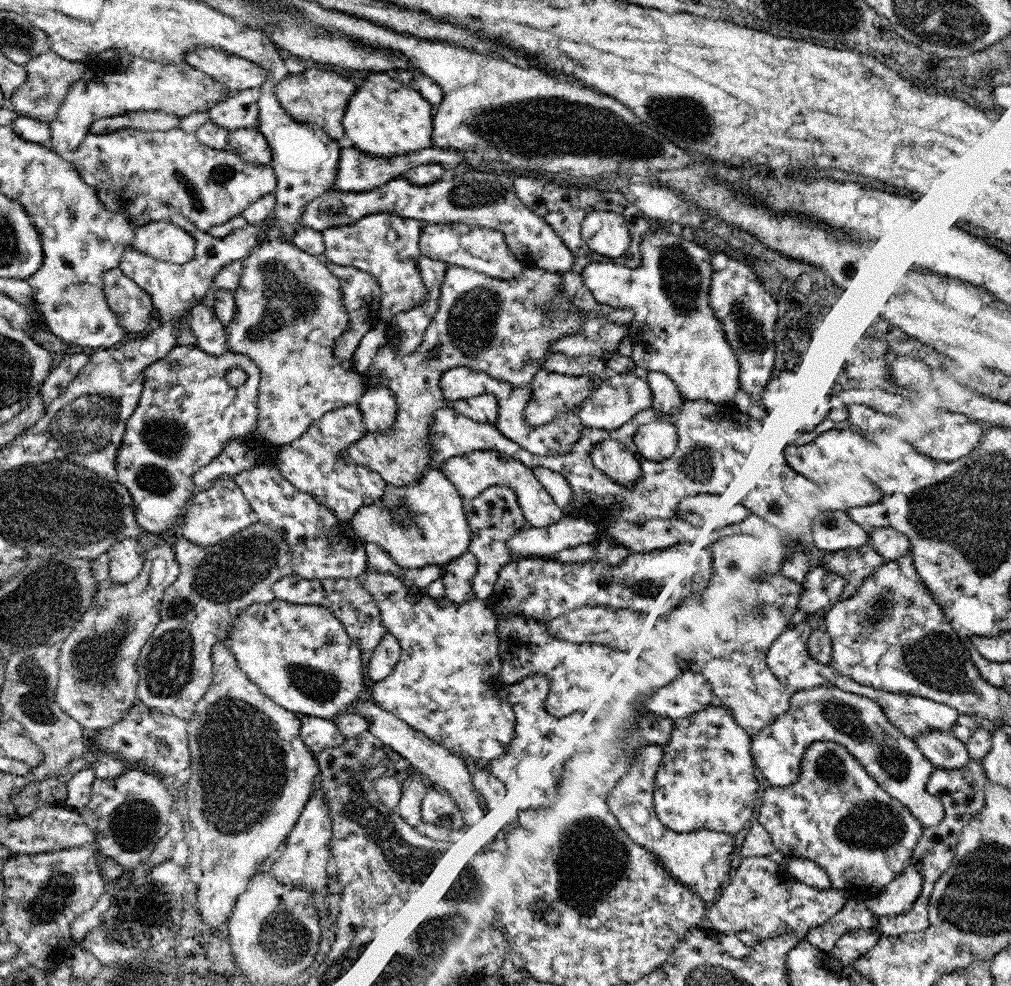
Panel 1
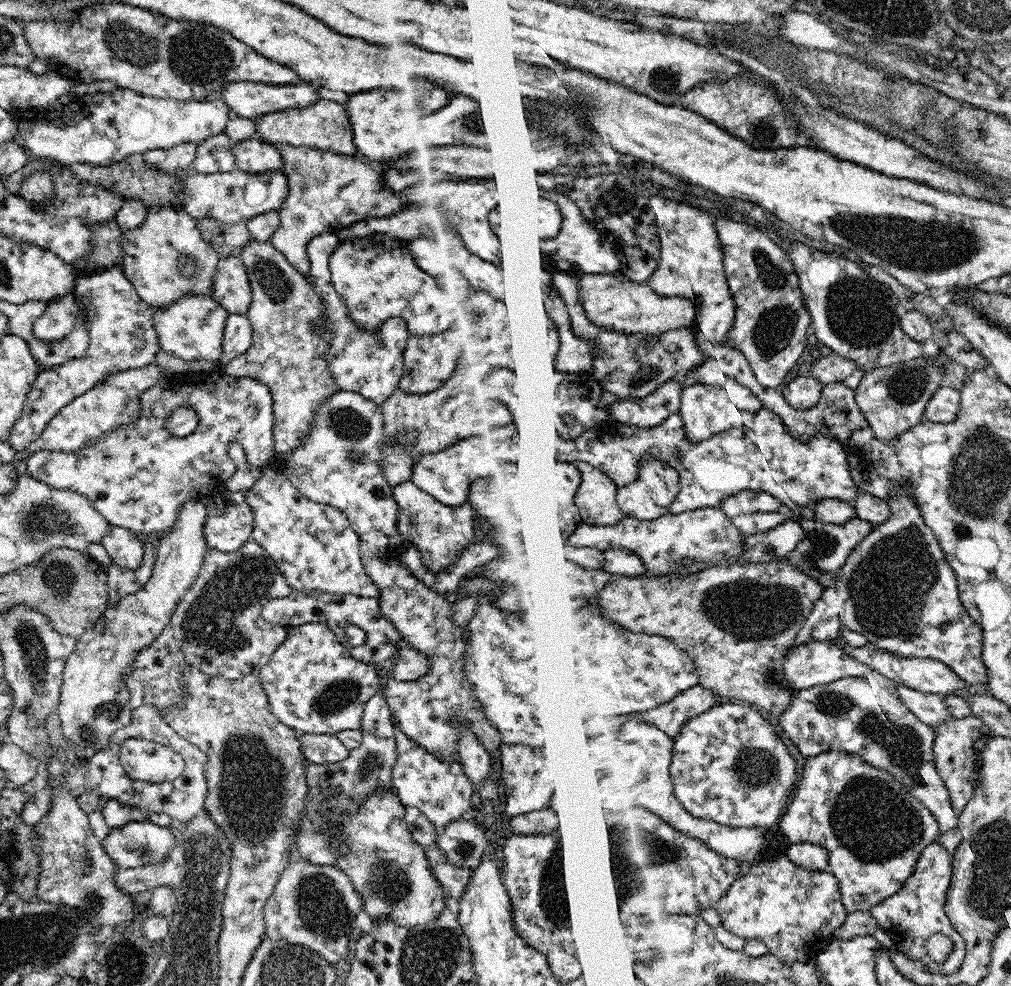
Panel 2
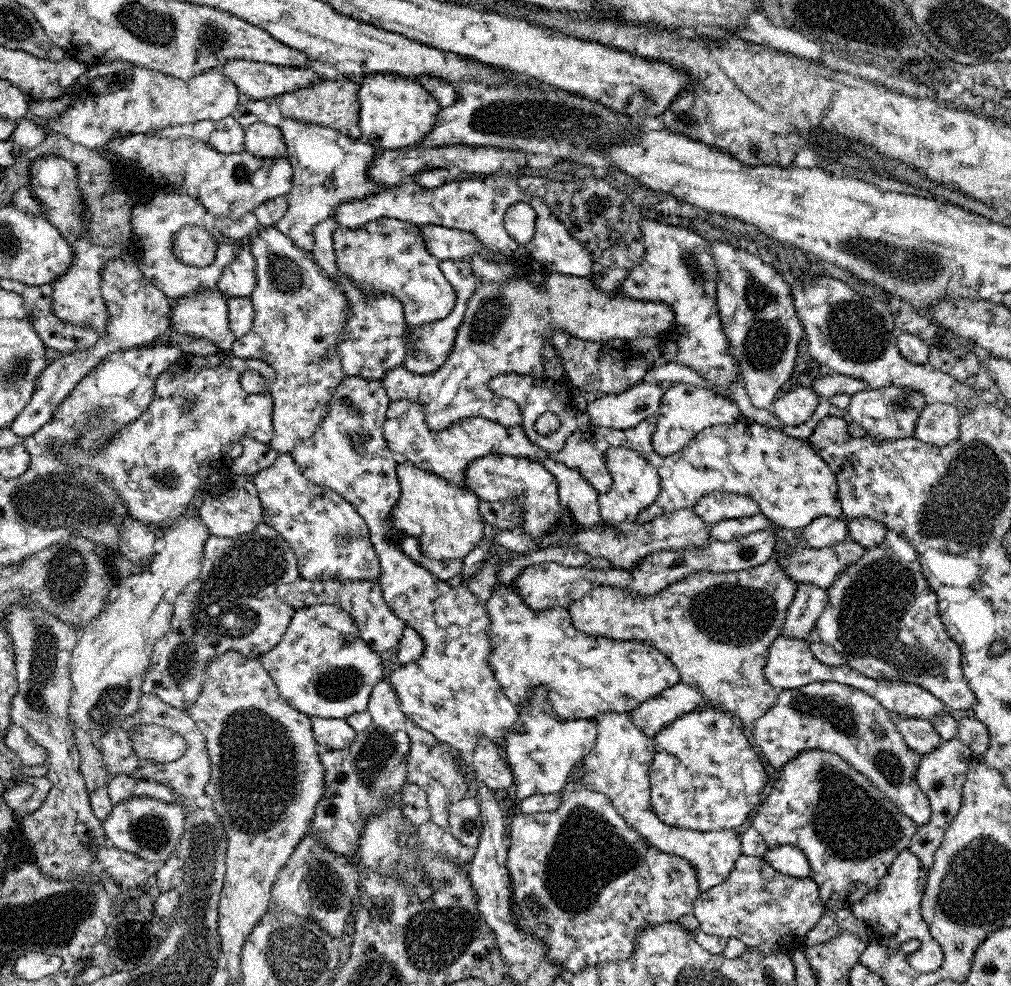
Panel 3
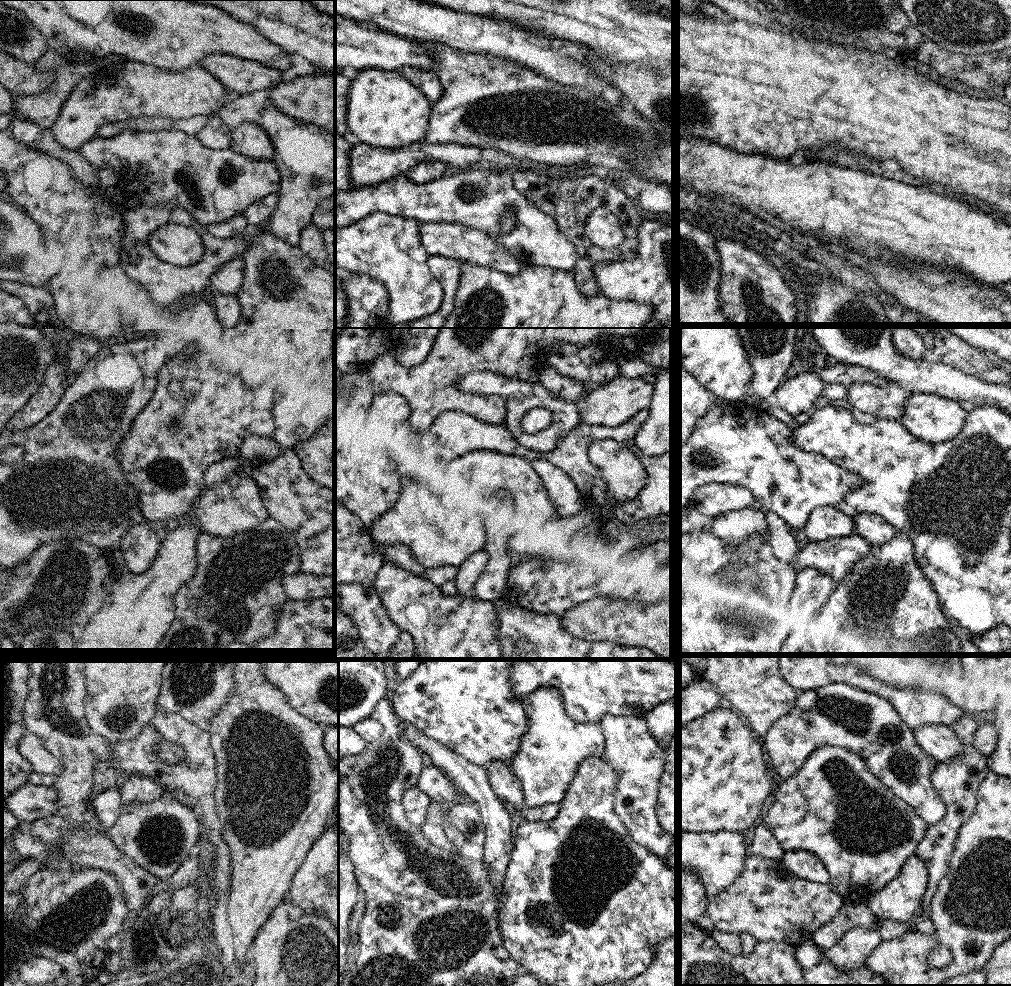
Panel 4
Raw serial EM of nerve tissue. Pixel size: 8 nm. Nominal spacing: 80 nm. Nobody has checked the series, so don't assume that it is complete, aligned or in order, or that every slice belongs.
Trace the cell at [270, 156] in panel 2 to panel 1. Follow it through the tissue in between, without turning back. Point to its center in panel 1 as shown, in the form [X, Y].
[251, 146]

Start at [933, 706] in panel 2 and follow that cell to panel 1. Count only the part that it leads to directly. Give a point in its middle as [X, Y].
[944, 750]

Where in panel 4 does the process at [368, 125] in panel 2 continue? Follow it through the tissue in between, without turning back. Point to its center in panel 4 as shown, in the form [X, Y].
[384, 110]

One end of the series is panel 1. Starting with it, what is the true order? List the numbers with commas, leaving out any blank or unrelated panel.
1, 4, 3, 2

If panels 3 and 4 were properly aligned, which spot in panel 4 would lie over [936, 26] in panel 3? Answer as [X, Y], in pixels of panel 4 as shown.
[934, 15]

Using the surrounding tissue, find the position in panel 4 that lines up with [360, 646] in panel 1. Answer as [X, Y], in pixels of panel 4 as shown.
[370, 648]

